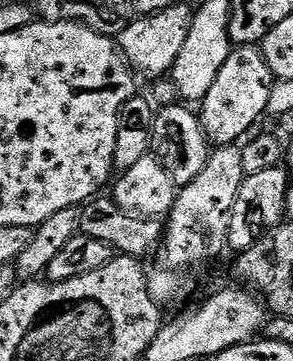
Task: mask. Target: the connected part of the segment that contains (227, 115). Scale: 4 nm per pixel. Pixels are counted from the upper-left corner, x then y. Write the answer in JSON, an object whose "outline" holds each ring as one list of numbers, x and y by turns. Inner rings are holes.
{"outline":[[258,45,235,46,231,55,221,64,213,88,203,98,198,107,199,123,212,147,230,146,238,143,239,137,258,120,267,114,269,92,273,85,271,69]]}

